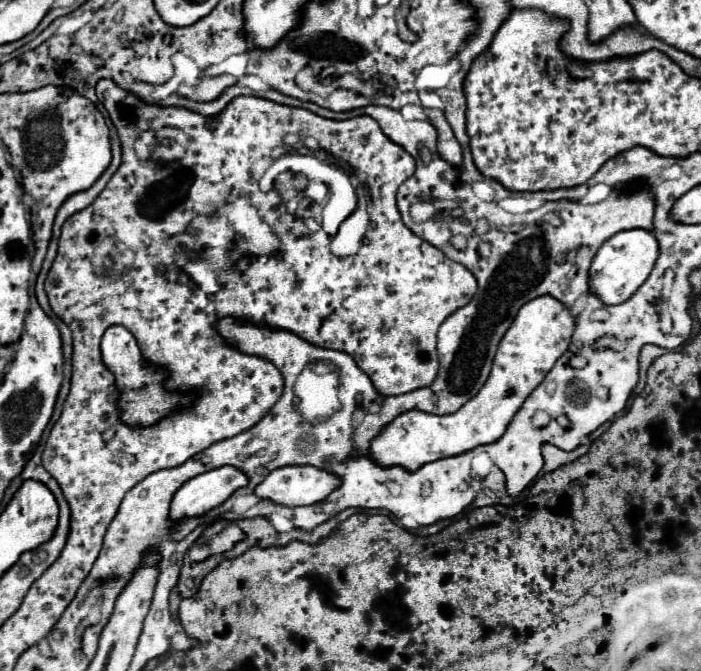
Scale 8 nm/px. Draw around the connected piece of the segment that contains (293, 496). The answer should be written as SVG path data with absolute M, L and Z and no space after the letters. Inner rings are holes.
M283 466L257 484L253 494L259 500L271 500L295 508L323 500L333 488L337 488L337 484L337 476L331 476L325 470L313 466Z

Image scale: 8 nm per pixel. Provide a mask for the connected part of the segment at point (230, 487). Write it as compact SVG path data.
M221 466L213 472L195 476L175 492L169 508L169 522L175 526L185 518L207 514L247 482L247 476L233 466Z

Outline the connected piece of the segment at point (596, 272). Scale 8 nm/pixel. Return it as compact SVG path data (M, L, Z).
M633 228L633 230L617 232L599 248L597 256L593 258L593 264L589 270L591 292L597 294L603 300L603 304L625 302L649 278L657 258L659 258L659 242L657 242L653 230Z

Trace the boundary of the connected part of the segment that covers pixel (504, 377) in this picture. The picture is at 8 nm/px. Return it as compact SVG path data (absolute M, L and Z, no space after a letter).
M549 294L529 300L519 308L513 324L499 342L489 380L477 396L447 416L435 416L421 410L409 410L397 416L391 424L385 426L381 436L373 440L371 456L381 466L399 464L413 472L421 464L457 456L473 450L475 446L499 440L525 398L543 382L557 358L567 350L573 330L575 316L565 304Z

